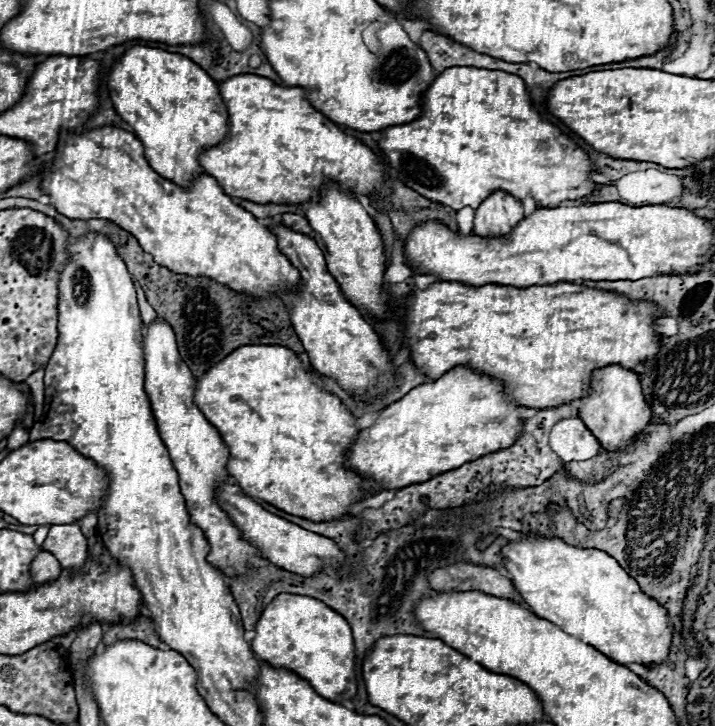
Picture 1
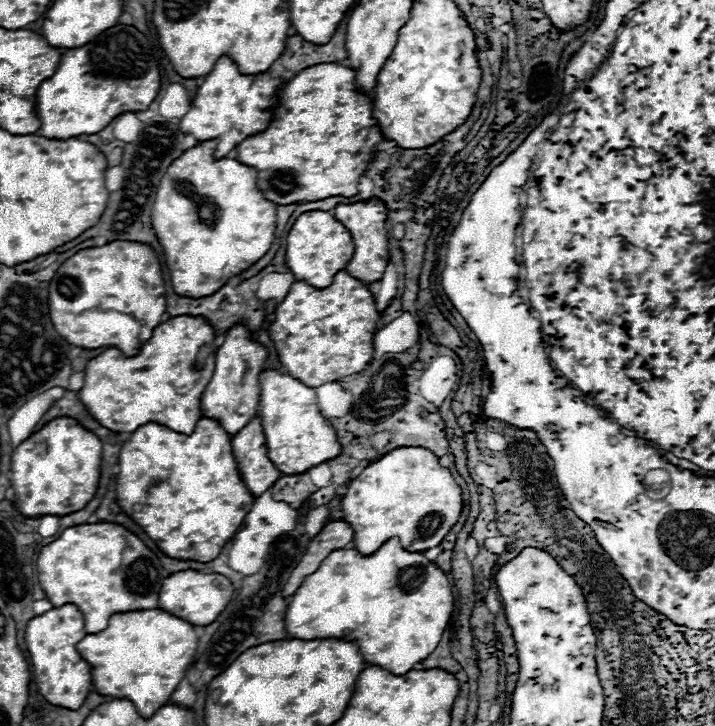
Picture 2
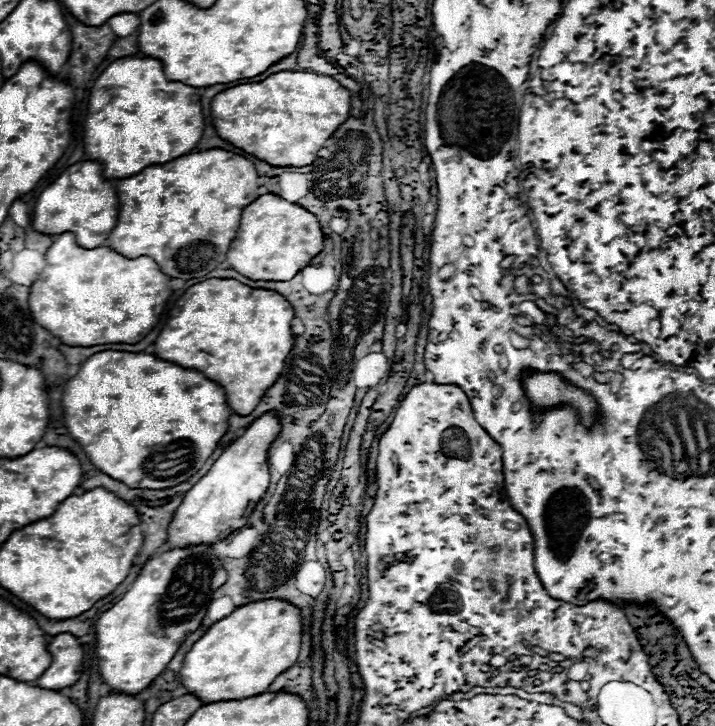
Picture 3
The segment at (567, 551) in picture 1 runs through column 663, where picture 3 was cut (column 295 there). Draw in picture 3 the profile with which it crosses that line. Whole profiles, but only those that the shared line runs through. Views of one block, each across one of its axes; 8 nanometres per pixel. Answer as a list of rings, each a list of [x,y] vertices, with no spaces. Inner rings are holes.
[[[256,600],[218,620],[186,654],[180,676],[204,704],[240,700],[268,690],[278,674],[296,664],[302,646],[302,614],[286,600]]]

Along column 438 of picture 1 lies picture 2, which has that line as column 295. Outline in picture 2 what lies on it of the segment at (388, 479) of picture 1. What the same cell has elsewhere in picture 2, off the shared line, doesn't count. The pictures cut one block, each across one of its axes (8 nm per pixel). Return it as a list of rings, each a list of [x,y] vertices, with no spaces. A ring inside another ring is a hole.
[[[262,370],[258,374],[258,384],[258,414],[262,418],[268,458],[282,474],[306,472],[308,468],[318,466],[340,454],[336,432],[330,426],[330,422],[320,414],[314,388],[278,370]]]

